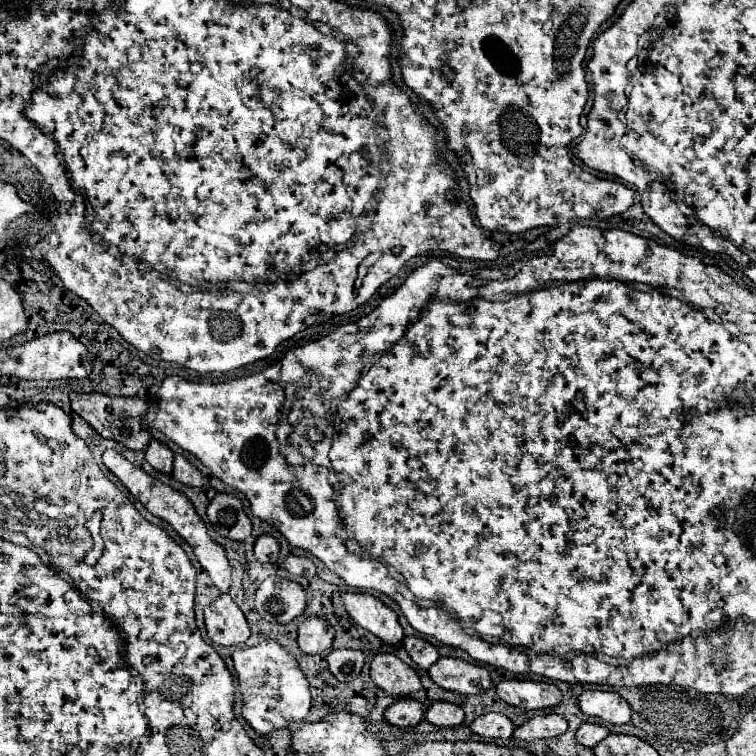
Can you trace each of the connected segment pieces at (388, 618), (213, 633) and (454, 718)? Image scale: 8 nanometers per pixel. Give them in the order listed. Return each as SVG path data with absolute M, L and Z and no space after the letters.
M342 593L342 601L348 615L370 633L374 633L386 643L402 641L404 631L398 623L396 613L380 599L368 593Z
M228 593L220 595L204 607L204 623L208 637L218 645L242 645L250 637L246 617Z
M436 701L428 707L426 721L438 727L456 727L464 723L464 711L460 705L454 705L450 701Z

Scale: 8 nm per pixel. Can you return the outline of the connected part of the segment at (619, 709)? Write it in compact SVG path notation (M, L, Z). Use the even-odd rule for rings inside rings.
M582 691L582 695L578 697L578 705L584 715L594 715L616 725L630 723L632 709L628 701L624 701L614 691Z

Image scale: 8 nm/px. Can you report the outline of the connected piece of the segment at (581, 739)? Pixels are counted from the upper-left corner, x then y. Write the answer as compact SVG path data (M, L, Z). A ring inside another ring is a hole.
M582 723L576 731L576 741L586 747L596 747L608 735L610 735L610 731L598 723Z

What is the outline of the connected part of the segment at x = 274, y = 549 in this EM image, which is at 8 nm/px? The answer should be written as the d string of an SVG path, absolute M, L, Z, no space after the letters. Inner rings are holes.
M260 535L254 545L254 555L260 563L276 563L280 553L280 543L272 535Z

